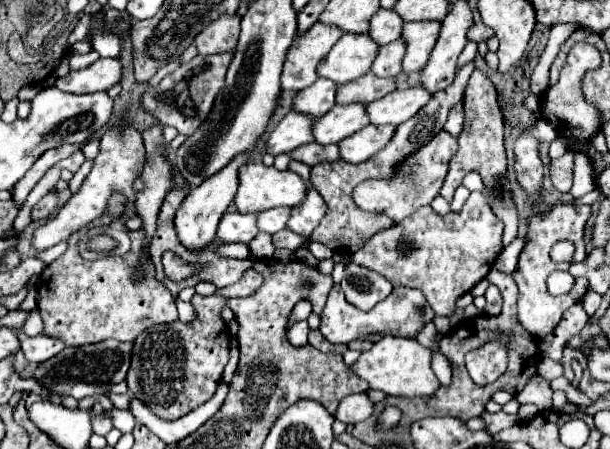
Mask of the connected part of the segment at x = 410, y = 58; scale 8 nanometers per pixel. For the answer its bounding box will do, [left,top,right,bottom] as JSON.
[401,21,439,73]

